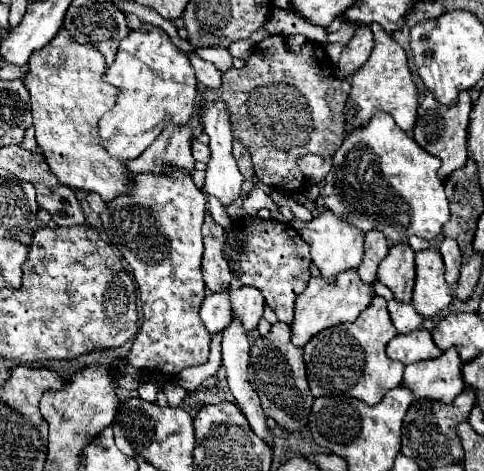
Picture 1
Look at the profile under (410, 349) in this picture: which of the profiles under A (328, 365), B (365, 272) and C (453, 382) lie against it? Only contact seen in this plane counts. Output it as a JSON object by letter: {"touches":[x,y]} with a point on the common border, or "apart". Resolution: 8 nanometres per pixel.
{"A":{"touches":[392,358]},"B":"apart","C":{"touches":[424,360]}}

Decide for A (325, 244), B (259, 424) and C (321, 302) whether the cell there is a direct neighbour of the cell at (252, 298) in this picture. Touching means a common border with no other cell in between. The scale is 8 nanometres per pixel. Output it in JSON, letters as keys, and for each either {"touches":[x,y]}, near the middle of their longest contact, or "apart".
{"A":"apart","B":{"touches":[240,324]},"C":"apart"}

